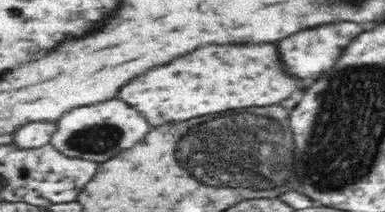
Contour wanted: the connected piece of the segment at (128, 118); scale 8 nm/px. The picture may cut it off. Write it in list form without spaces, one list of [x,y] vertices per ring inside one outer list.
[[[107,100],[95,106],[81,106],[73,112],[67,112],[51,136],[51,147],[69,158],[83,158],[93,162],[105,162],[117,156],[121,150],[135,146],[151,128],[145,124],[137,112],[133,112],[121,100]]]

